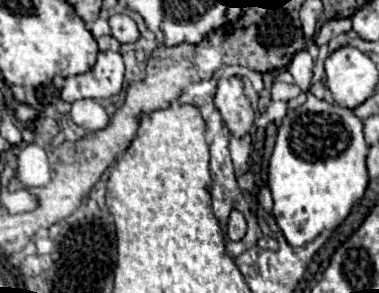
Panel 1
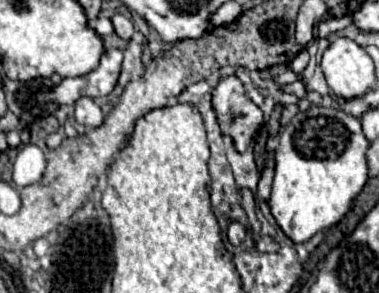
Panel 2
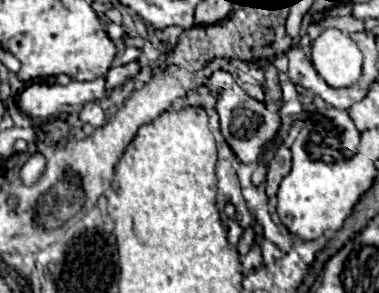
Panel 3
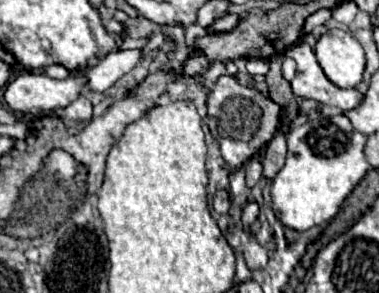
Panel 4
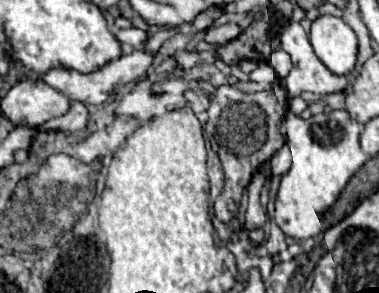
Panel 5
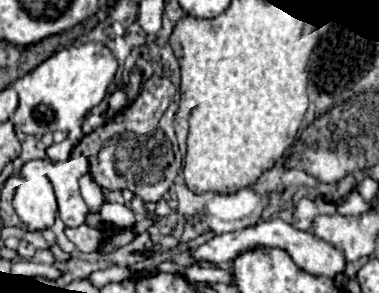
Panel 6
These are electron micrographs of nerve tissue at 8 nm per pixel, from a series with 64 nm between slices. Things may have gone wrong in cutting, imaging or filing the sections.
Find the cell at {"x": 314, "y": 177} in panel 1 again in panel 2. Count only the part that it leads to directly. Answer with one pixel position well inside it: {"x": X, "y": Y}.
{"x": 321, "y": 166}

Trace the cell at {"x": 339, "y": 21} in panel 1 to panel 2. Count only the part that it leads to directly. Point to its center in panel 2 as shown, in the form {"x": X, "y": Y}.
{"x": 329, "y": 26}

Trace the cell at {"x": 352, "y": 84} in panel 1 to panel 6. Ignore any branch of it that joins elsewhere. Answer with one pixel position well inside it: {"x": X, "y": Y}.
{"x": 35, "y": 204}

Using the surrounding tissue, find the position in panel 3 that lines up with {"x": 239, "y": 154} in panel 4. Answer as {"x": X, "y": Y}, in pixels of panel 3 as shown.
{"x": 246, "y": 159}

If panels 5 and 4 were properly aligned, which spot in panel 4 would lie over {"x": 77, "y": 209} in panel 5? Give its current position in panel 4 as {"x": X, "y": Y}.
{"x": 75, "y": 200}

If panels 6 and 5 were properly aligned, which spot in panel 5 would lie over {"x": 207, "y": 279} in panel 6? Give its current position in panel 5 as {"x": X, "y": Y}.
{"x": 146, "y": 26}

